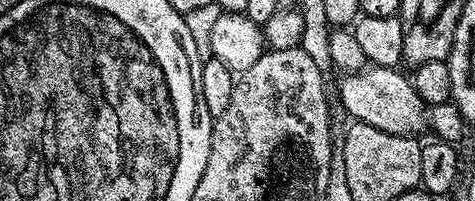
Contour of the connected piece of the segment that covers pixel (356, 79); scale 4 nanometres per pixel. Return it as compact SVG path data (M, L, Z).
M370 67L357 75L347 76L343 80L346 82L342 85L342 105L354 116L355 122L371 125L380 131L388 131L388 135L400 135L401 137L419 135L418 133L428 129L428 106L414 90L411 80L398 72L397 68Z

